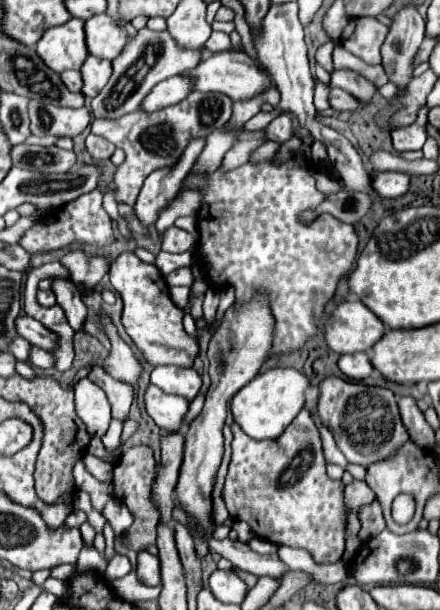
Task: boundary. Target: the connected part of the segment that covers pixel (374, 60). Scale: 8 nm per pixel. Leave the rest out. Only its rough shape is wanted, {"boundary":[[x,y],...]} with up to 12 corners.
{"boundary":[[366,16],[350,20],[342,46],[380,64],[380,46],[388,26]]}

